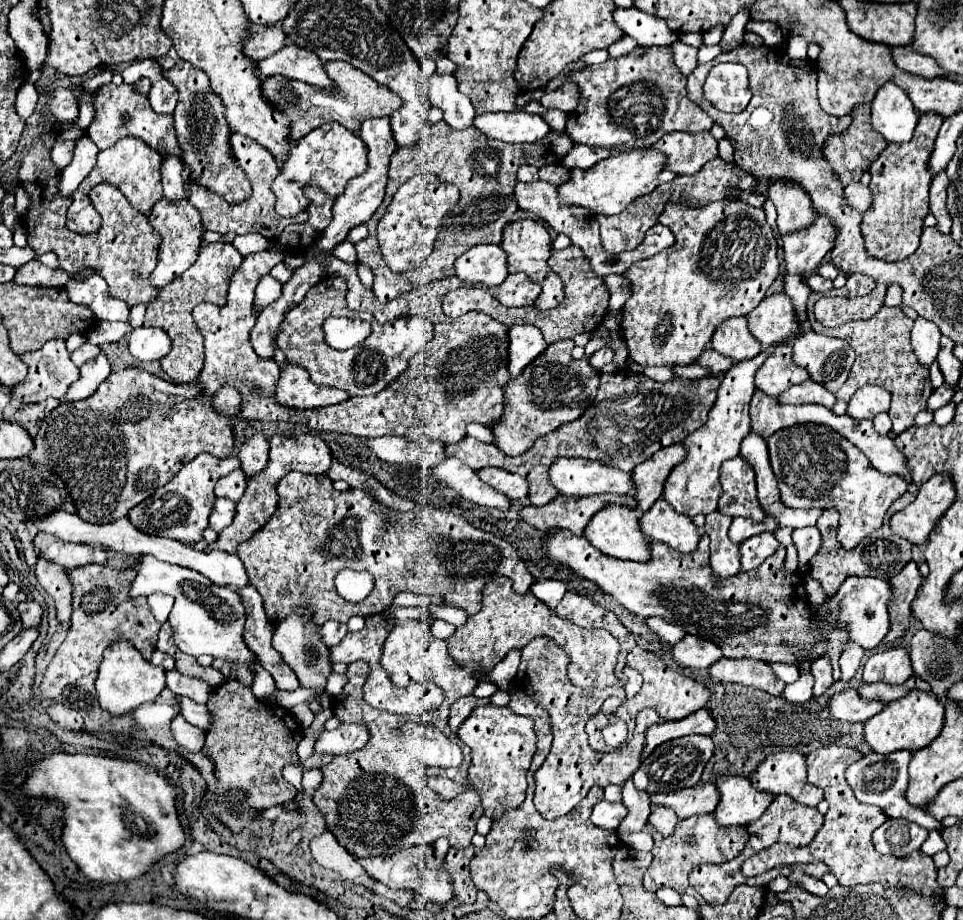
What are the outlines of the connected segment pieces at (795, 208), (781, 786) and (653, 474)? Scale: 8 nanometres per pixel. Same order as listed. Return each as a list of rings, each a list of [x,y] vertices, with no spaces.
[[[771,184],[769,198],[777,208],[777,228],[781,236],[805,230],[817,218],[809,194],[799,184]]]
[[[777,752],[767,756],[749,776],[753,788],[769,794],[787,794],[799,804],[817,806],[823,792],[805,780],[805,758],[797,752]]]
[[[673,444],[669,448],[661,448],[661,452],[655,452],[653,458],[641,462],[631,472],[635,484],[633,500],[637,500],[639,514],[647,512],[655,504],[655,500],[659,500],[665,478],[669,476],[671,468],[679,464],[683,458],[685,458],[683,444]]]

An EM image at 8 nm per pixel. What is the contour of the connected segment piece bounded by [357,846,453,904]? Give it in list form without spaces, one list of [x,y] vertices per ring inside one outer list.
[[[413,846],[413,848],[401,850],[401,852],[391,854],[391,856],[377,856],[377,858],[367,858],[367,860],[357,858],[357,862],[369,872],[369,876],[373,880],[381,880],[389,888],[395,888],[395,890],[401,890],[401,888],[417,890],[423,898],[433,900],[437,904],[443,904],[443,902],[453,898],[451,876],[441,868],[441,864],[435,862],[433,846]]]

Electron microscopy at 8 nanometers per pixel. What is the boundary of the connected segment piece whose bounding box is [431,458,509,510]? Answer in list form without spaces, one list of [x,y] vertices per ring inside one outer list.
[[[447,458],[445,462],[435,464],[431,468],[431,476],[437,482],[443,482],[451,490],[455,490],[465,500],[471,500],[481,506],[501,508],[501,510],[509,508],[509,500],[501,492],[497,492],[493,486],[479,480],[477,472],[457,458]]]

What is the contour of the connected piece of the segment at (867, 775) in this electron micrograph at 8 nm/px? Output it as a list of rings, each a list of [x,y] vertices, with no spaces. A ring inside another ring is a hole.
[[[905,750],[891,752],[889,756],[881,756],[877,752],[865,754],[859,762],[851,764],[849,772],[847,772],[847,778],[849,778],[849,784],[855,792],[855,798],[859,802],[879,806],[891,818],[905,818],[909,822],[917,822],[919,826],[923,826],[927,830],[933,830],[933,828],[941,830],[943,828],[941,822],[937,822],[933,816],[927,816],[921,808],[913,808],[905,800],[905,790],[907,790],[907,782],[909,782],[909,774],[907,774],[909,760],[911,760],[911,752],[905,752]]]

